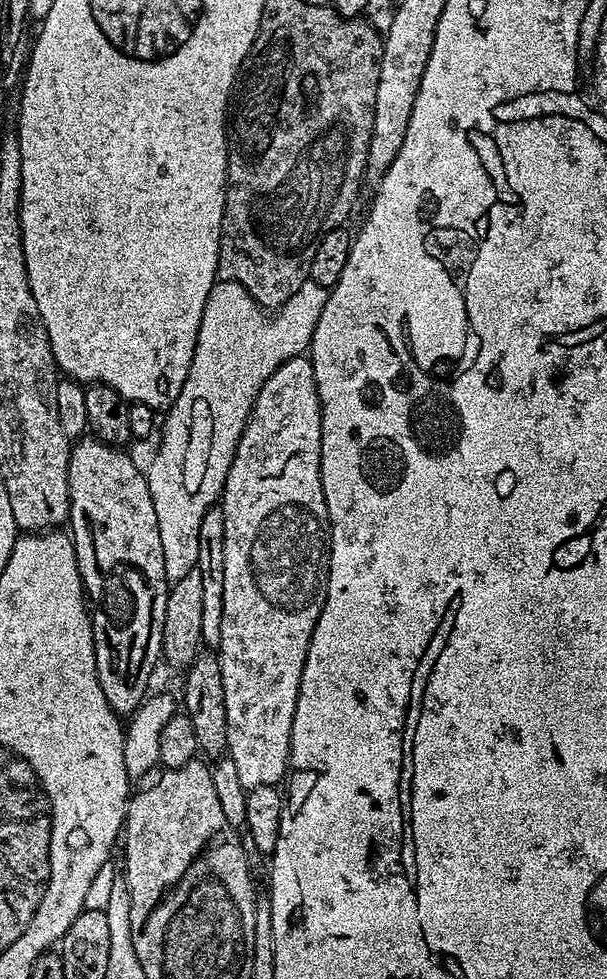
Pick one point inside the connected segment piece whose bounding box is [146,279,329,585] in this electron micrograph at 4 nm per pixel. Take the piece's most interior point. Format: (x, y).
(240, 344)

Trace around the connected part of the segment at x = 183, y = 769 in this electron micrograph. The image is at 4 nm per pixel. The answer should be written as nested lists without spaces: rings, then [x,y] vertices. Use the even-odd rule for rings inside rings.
[[[197,758],[177,768],[164,768],[153,784],[146,785],[141,792],[131,793],[128,813],[124,815],[122,838],[130,838],[130,834],[144,834],[144,840],[138,840],[138,844],[144,842],[144,846],[150,848],[144,852],[146,862],[132,868],[132,878],[122,876],[130,894],[132,914],[142,916],[146,913],[155,903],[160,889],[180,875],[184,864],[193,864],[199,858],[201,844],[221,820],[222,805],[214,788],[212,768],[203,762],[203,759]]]

